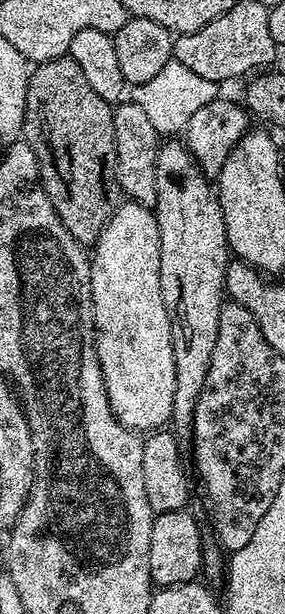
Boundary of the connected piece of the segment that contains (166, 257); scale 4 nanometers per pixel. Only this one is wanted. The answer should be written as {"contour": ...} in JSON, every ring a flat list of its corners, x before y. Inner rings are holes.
{"contour":[[172,138,159,145,154,215,160,231,160,289,170,318,176,375,170,420,184,430,191,429,196,399,212,364,220,310,226,296,226,269,230,263,224,212,213,185,211,188,207,183,211,184,179,139]]}

